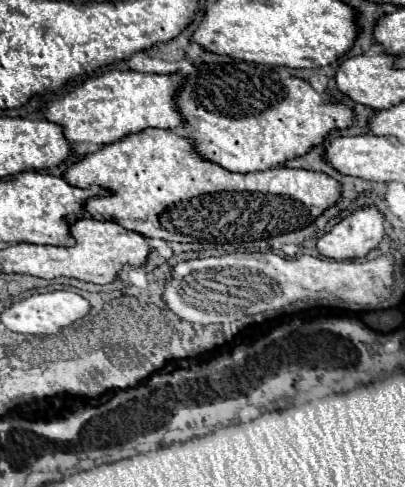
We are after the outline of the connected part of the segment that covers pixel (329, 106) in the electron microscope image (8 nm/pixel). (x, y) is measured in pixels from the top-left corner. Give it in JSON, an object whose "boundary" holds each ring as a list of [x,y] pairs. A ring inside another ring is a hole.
{"boundary":[[[236,60],[202,62],[194,70],[188,70],[188,84],[178,92],[176,104],[186,124],[194,128],[188,138],[192,138],[198,154],[230,172],[260,172],[284,166],[288,160],[304,156],[312,146],[322,144],[332,130],[350,128],[354,122],[352,108],[334,100],[328,92],[316,92],[306,80],[278,76],[276,72],[266,72],[258,64]]]}

